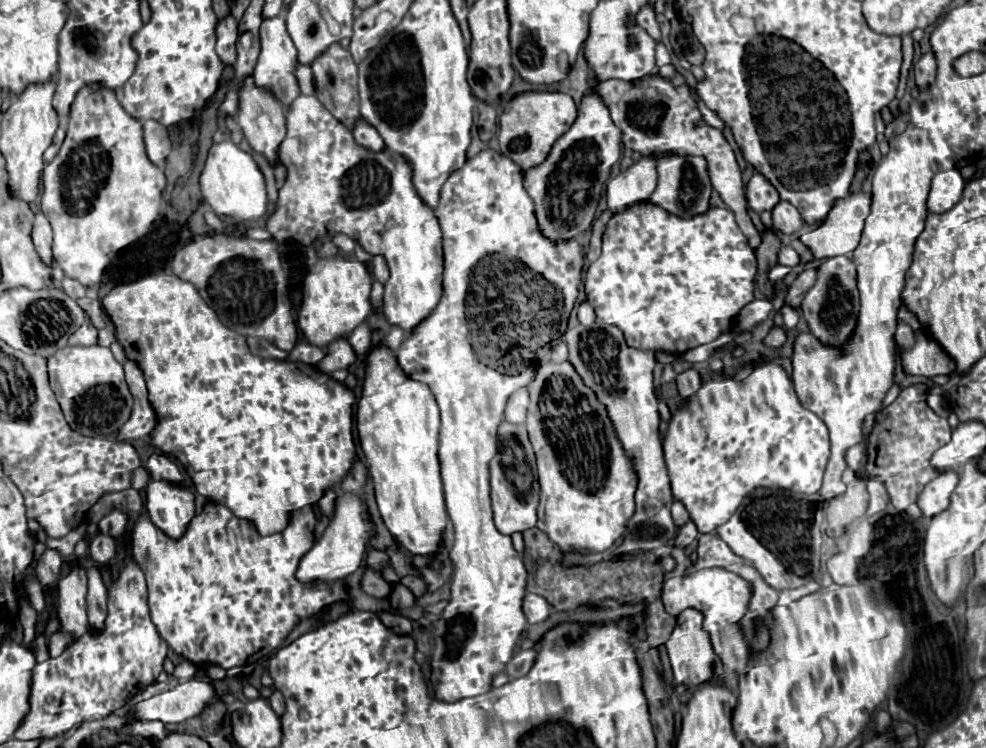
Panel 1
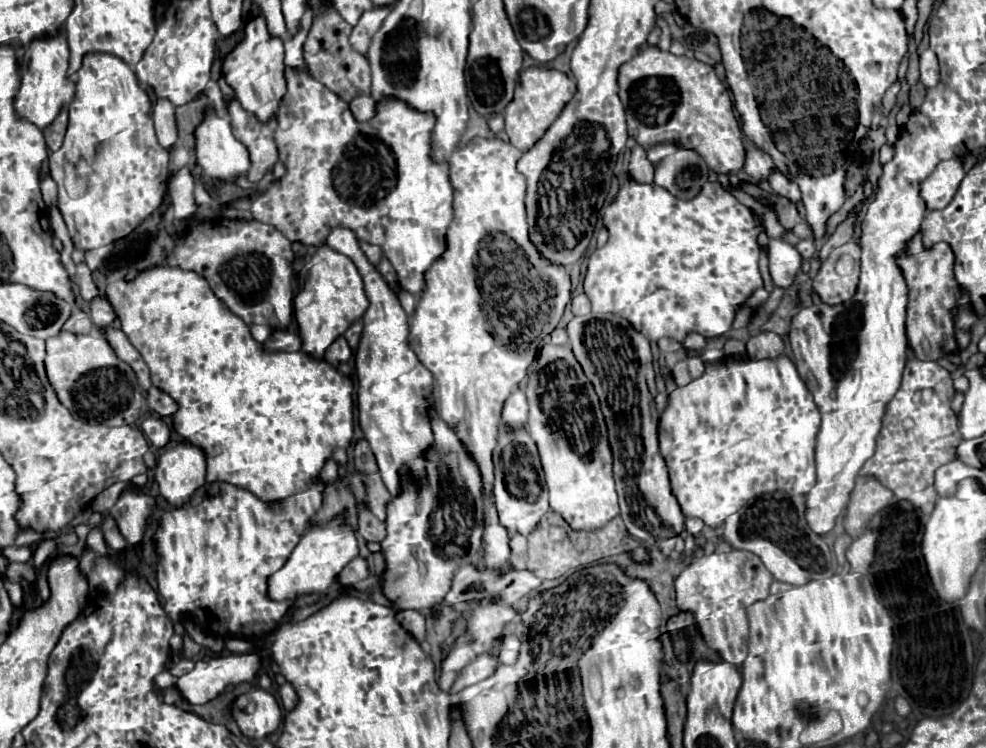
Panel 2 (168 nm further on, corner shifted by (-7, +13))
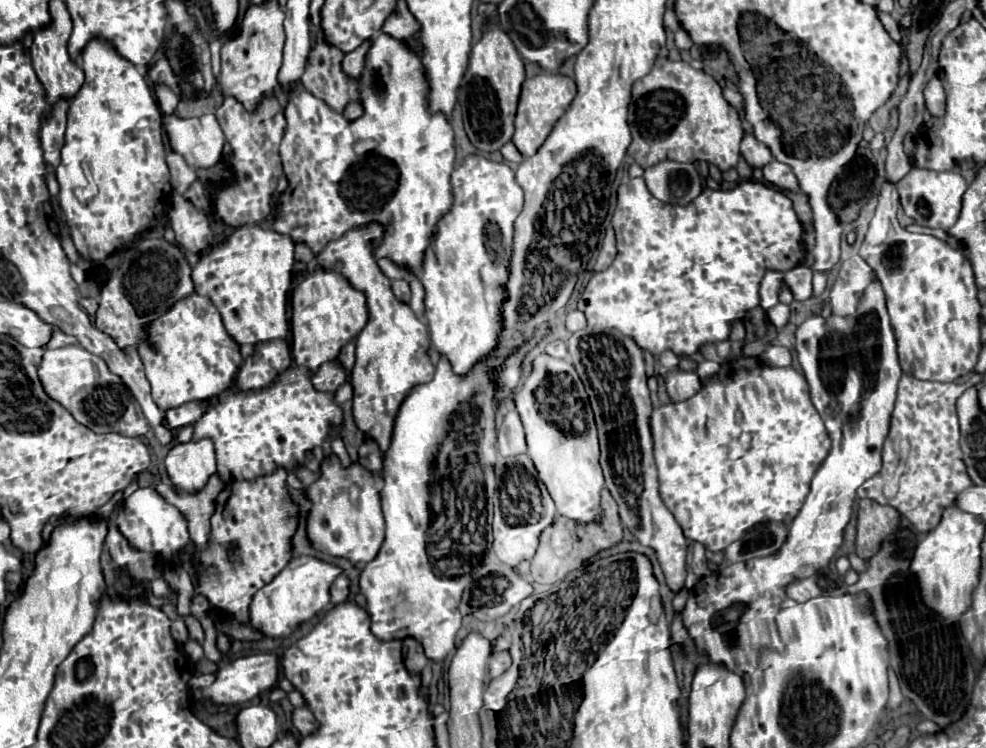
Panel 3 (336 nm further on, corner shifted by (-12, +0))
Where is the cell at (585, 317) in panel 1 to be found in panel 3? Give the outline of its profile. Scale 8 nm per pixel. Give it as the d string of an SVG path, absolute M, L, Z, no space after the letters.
M580 310L570 312L568 318L566 318L566 328L570 332L578 332L578 330L586 328L586 316L584 316L584 312L580 312Z

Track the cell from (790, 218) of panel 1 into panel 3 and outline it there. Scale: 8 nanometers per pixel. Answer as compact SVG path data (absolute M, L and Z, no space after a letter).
M772 160L766 168L762 168L762 174L764 174L764 180L770 182L778 190L800 192L798 180L796 180L796 176L794 176L794 172L792 172L792 168L788 164Z

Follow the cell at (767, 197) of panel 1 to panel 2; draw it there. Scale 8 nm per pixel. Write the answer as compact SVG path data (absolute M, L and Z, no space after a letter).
M747 145L747 149L745 149L745 171L751 177L755 177L755 179L769 177L773 169L775 169L773 159L769 159L769 155L765 155L765 151L761 151L759 147Z

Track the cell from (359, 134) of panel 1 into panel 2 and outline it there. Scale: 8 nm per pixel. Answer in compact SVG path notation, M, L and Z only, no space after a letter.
M359 95L357 99L349 101L349 109L357 121L369 121L375 115L375 99Z

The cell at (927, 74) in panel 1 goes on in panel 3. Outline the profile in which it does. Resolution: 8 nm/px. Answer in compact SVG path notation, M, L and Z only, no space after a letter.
M936 76L926 84L924 98L926 98L926 108L930 110L930 114L942 116L942 112L944 112L944 88Z

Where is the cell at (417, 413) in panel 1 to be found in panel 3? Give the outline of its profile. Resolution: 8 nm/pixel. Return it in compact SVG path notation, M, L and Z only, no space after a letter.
M374 224L368 228L348 230L342 238L332 240L322 254L318 254L318 264L324 270L336 270L344 274L350 284L366 294L368 302L368 324L356 338L356 366L350 372L350 382L354 386L354 422L366 432L372 440L376 440L382 452L388 450L392 442L394 420L400 410L400 404L410 394L410 390L418 384L426 384L434 378L434 366L430 356L426 356L428 348L428 328L422 324L410 306L396 300L390 290L390 280L380 272L372 248L380 244L382 226Z

